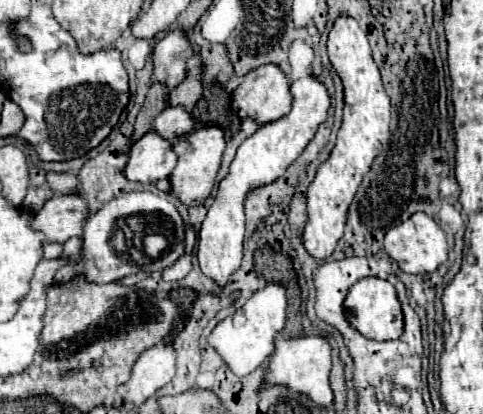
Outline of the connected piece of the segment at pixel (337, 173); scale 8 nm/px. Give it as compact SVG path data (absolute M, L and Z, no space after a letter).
M338 17L338 21L334 23L334 27L330 29L330 35L328 35L328 57L330 57L330 63L336 69L336 73L340 75L342 85L344 85L344 121L342 121L342 127L338 131L336 147L332 149L328 161L324 161L320 165L320 169L316 173L316 179L312 181L312 185L308 187L308 193L306 193L308 223L306 223L306 229L304 229L304 247L316 259L326 259L334 253L338 241L344 235L346 217L348 217L348 209L354 201L354 195L356 195L364 175L370 171L374 159L382 153L382 149L388 145L388 139L390 139L390 97L386 95L386 91L382 87L380 69L372 59L368 39L354 19Z

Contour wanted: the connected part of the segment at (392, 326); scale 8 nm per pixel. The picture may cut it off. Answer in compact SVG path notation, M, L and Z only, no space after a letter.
M366 277L366 279L358 281L346 297L346 313L348 313L348 309L350 309L350 323L368 339L376 339L376 341L398 339L404 331L402 305L400 305L396 289L390 281L382 281L378 277Z

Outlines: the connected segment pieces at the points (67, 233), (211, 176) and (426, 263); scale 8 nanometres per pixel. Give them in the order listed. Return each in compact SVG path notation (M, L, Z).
M54 195L34 215L34 229L46 233L46 243L66 243L70 237L80 237L84 233L84 223L88 215L88 201L82 195Z
M216 125L194 129L194 131L186 133L182 139L178 139L174 143L174 151L178 155L178 163L176 163L170 179L172 179L174 195L184 205L200 205L210 197L212 187L216 183L216 173L220 169L220 161L222 161L224 149L226 149L224 129L216 127Z
M414 213L402 225L390 229L384 237L386 253L398 263L404 273L432 273L448 261L448 243L442 227L426 213Z

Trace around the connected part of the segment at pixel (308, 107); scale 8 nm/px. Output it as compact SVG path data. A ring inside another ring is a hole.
M308 75L298 79L290 87L294 103L288 115L278 121L262 125L252 137L248 137L240 147L230 165L230 173L226 179L220 181L218 195L208 209L206 219L200 227L200 241L198 241L198 261L200 269L206 277L214 279L220 287L226 285L228 277L240 267L242 261L242 239L244 239L244 197L252 187L266 185L276 181L290 163L298 159L298 155L306 149L306 145L314 139L318 127L326 121L330 109L330 95L326 85Z

